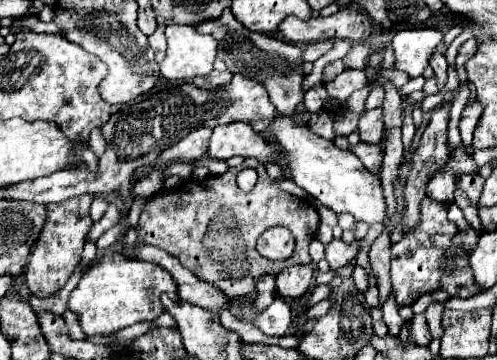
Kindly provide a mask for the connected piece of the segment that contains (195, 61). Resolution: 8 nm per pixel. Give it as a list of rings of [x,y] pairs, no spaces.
[[[167,25],[167,55],[161,61],[165,79],[189,81],[197,75],[209,75],[213,69],[217,43],[211,35],[197,33],[191,25]]]

